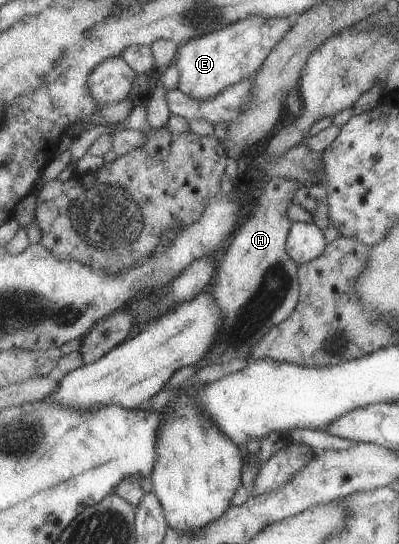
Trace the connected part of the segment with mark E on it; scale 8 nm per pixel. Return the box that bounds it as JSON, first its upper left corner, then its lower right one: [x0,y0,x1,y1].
[174,16,290,100]

